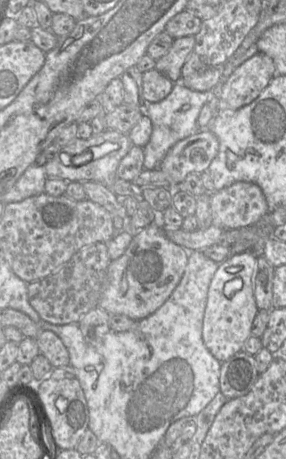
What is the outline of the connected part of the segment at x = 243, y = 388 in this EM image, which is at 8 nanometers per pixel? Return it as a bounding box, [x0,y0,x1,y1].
[220,351,259,399]

